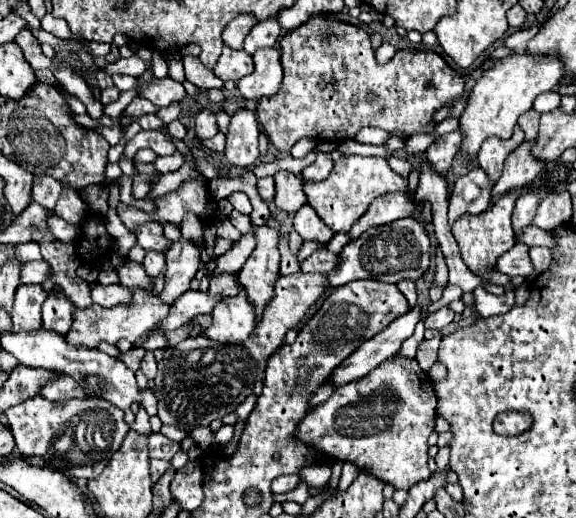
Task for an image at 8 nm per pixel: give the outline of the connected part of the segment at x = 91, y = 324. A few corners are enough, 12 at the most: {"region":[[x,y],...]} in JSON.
{"region":[[135,289],[131,305],[75,309],[71,345],[133,343],[169,307]]}

